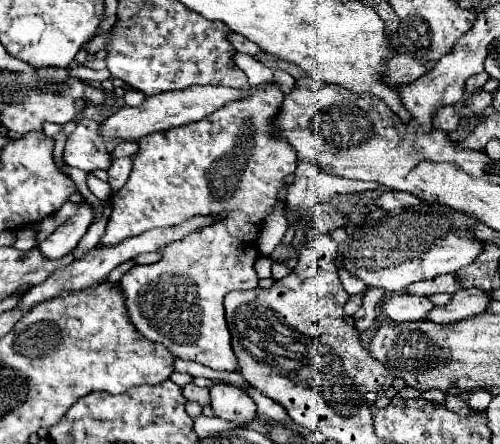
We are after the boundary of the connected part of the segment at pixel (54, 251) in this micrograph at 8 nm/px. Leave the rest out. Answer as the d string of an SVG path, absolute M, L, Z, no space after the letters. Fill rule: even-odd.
M80 203L80 211L66 221L66 225L58 227L46 241L38 243L38 251L42 253L44 259L60 259L64 255L68 255L76 243L80 241L80 237L86 233L88 225L92 223L92 211L86 203Z

